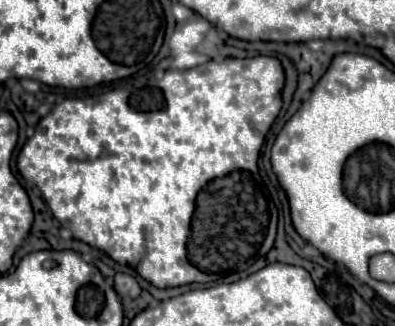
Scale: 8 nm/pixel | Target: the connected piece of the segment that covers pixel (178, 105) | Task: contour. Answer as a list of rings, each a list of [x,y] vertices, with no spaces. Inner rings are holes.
[[[274,56],[270,58],[230,58],[224,62],[206,62],[202,66],[196,66],[192,70],[168,70],[160,80],[148,80],[148,82],[138,82],[136,78],[130,82],[122,82],[120,88],[114,88],[104,94],[88,96],[88,98],[74,98],[74,100],[64,100],[58,104],[46,118],[40,120],[36,134],[24,144],[20,156],[18,156],[18,170],[20,174],[34,182],[46,204],[50,206],[54,218],[60,220],[60,224],[68,230],[72,230],[74,238],[106,252],[112,260],[116,262],[128,262],[134,266],[134,270],[146,278],[150,284],[156,288],[170,288],[170,286],[182,286],[182,284],[192,284],[192,282],[216,282],[232,272],[242,272],[248,270],[260,256],[268,254],[272,250],[272,242],[268,242],[268,230],[278,228],[278,216],[280,216],[280,206],[276,206],[282,198],[286,198],[284,192],[276,192],[276,200],[268,200],[262,196],[260,190],[260,172],[258,172],[258,156],[260,148],[264,144],[264,138],[276,120],[280,108],[282,108],[282,88],[284,88],[284,68],[282,62]],[[208,188],[210,200],[208,202],[222,202],[224,204],[224,220],[218,220],[216,214],[214,218],[210,216],[210,236],[202,238],[206,246],[198,246],[198,252],[194,254],[188,246],[190,234],[192,234],[192,214],[194,214],[194,204],[196,196],[202,194],[202,190]]]

